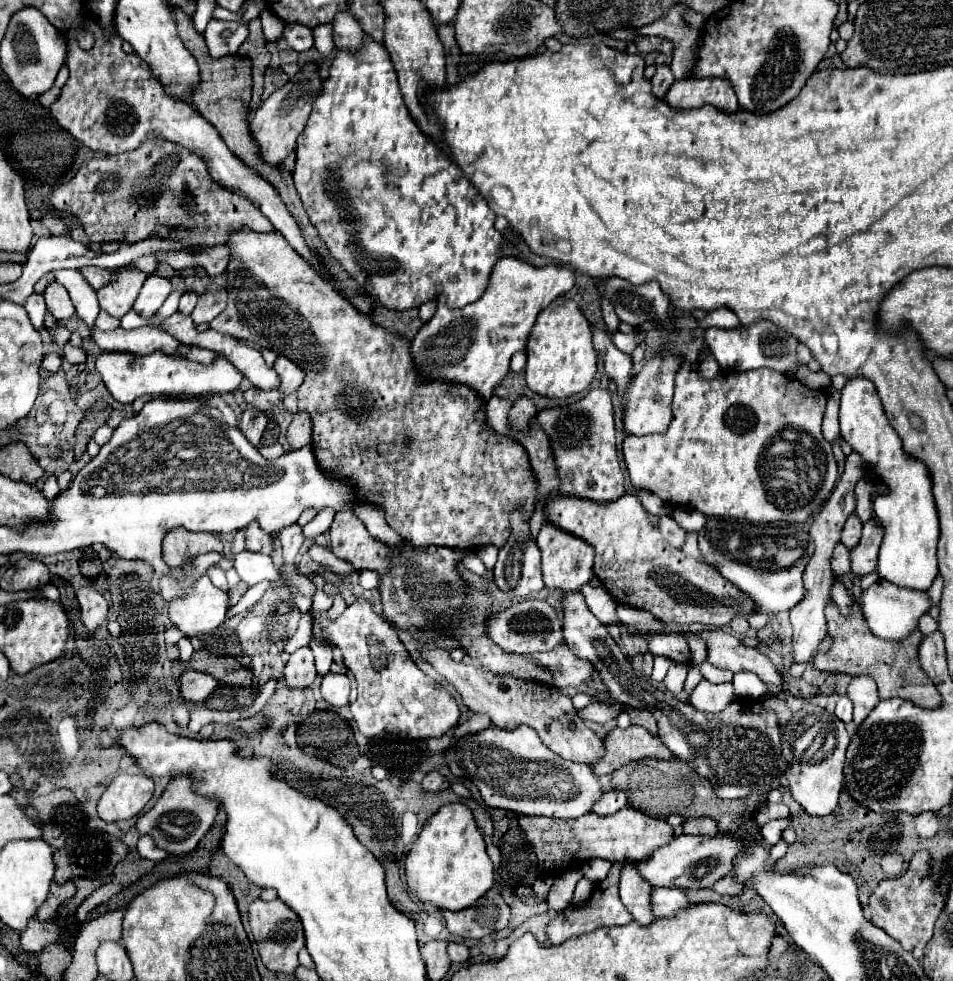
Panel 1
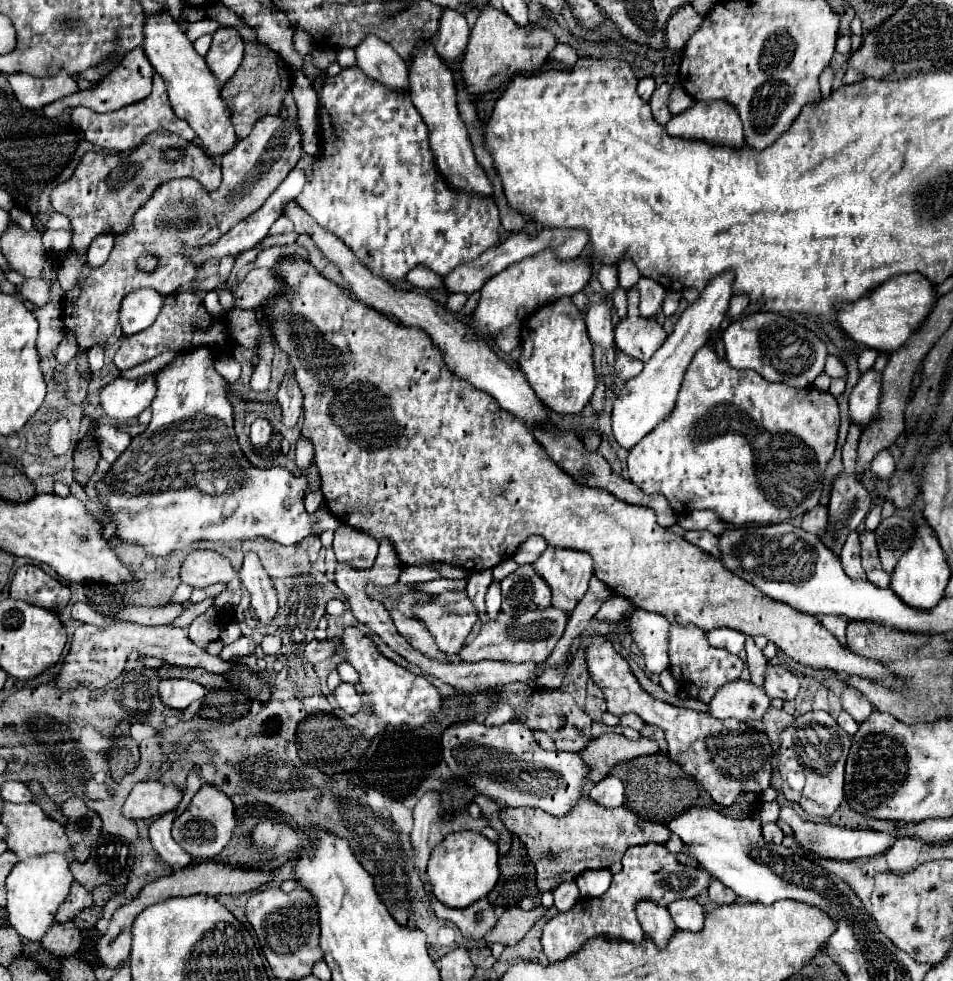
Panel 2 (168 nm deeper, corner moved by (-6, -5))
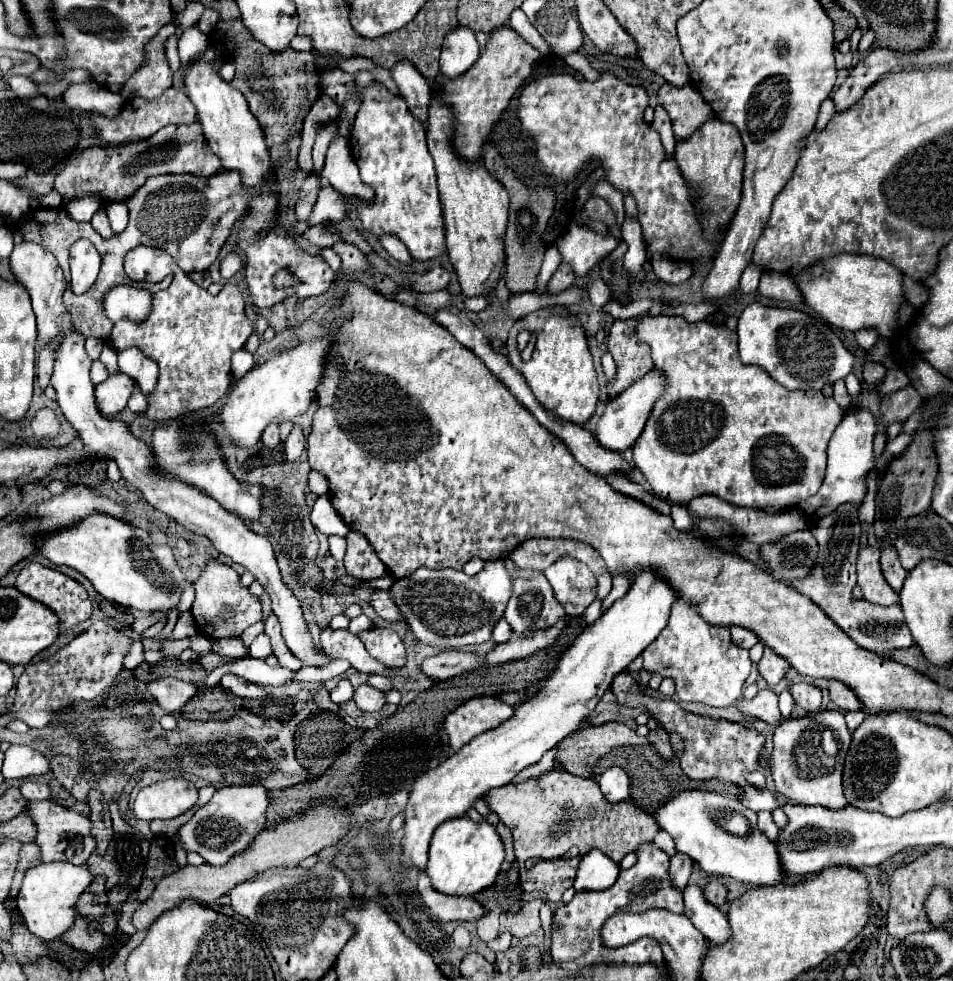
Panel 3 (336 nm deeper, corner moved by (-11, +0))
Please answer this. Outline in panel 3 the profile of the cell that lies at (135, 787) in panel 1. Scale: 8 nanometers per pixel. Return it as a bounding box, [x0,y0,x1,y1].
[134,777,198,819]

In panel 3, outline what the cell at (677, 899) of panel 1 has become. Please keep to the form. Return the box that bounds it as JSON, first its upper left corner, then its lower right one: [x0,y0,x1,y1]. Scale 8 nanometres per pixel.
[684,885,730,943]

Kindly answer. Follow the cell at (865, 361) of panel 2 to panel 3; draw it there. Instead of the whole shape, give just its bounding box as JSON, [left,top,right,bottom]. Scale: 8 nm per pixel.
[856,329,878,349]

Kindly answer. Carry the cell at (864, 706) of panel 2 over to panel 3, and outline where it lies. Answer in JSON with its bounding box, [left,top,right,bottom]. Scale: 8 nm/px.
[828,681,862,711]

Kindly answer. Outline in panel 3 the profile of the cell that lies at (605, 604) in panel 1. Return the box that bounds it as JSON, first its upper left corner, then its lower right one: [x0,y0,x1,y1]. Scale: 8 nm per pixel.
[730,627,758,649]

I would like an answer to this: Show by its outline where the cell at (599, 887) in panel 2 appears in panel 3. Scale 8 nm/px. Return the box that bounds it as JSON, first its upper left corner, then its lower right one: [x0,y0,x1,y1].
[574,849,620,891]

